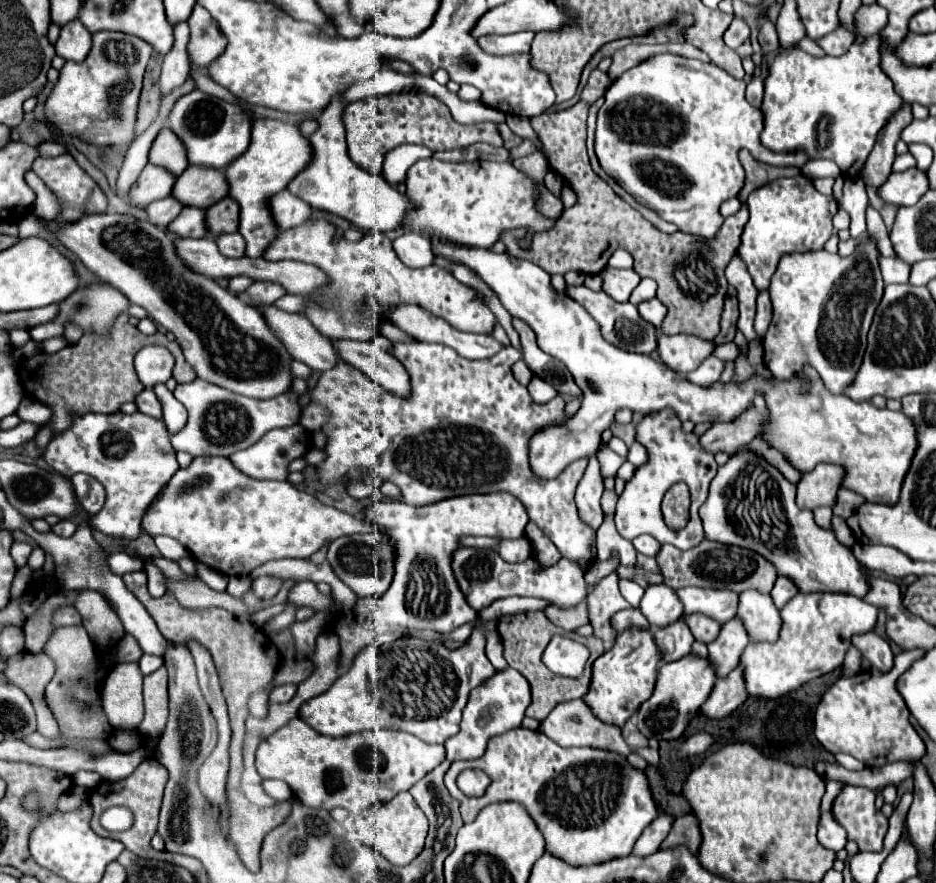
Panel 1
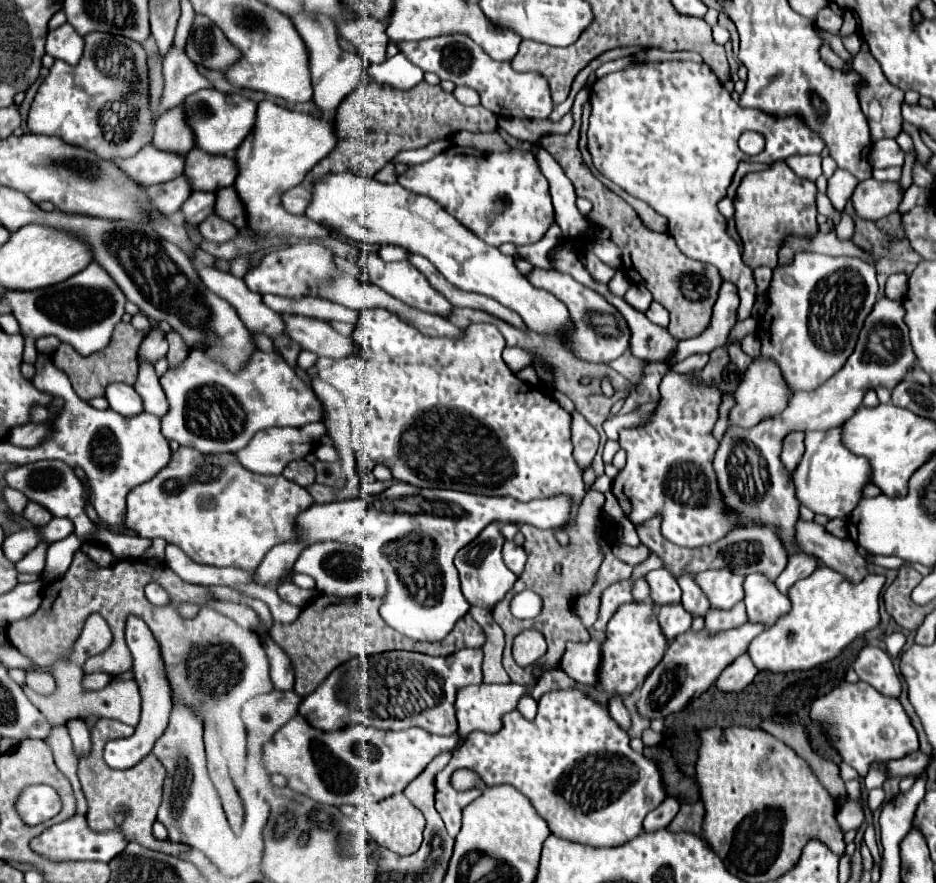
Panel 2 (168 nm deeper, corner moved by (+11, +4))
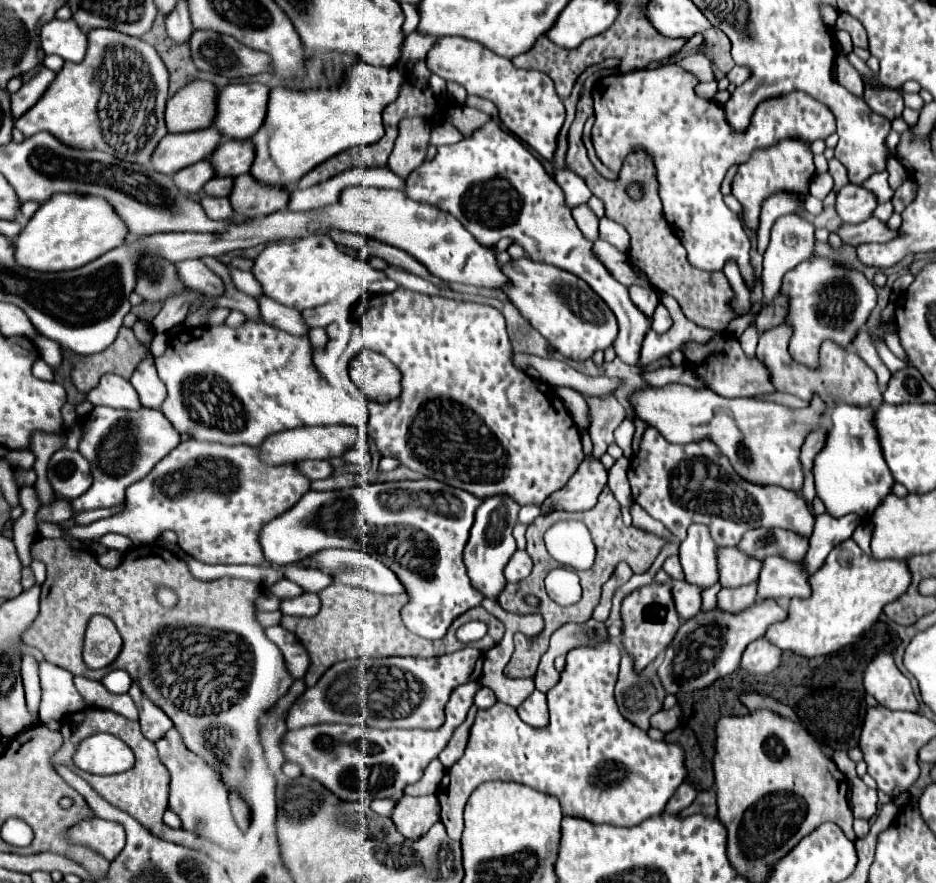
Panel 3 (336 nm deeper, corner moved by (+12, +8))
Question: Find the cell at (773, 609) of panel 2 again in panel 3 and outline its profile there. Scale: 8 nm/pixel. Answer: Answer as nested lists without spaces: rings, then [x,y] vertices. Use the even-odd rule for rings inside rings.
[[[783,557],[763,559],[763,567],[757,579],[757,601],[783,601],[793,597],[809,597],[807,573],[801,563],[785,561]]]

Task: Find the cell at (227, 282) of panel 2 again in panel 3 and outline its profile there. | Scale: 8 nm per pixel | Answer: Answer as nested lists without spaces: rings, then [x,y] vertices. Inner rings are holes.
[[[199,259],[179,261],[177,273],[181,275],[181,281],[185,281],[185,287],[195,289],[207,297],[221,297],[223,295],[223,279],[215,275],[211,269],[207,269]]]

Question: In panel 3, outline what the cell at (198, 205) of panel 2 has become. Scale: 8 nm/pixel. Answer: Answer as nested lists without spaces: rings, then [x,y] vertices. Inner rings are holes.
[[[213,177],[205,187],[203,193],[209,197],[227,197],[231,191],[233,179],[231,177]]]

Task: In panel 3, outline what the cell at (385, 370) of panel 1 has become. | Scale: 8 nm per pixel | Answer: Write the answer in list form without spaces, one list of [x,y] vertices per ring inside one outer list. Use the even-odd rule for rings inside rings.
[[[261,297],[259,299],[259,307],[261,307],[261,315],[263,315],[263,321],[267,325],[273,325],[281,331],[287,331],[291,335],[297,335],[297,337],[307,337],[309,335],[309,327],[303,319],[303,315],[293,309],[293,307],[287,307],[287,305],[281,305],[269,297]]]

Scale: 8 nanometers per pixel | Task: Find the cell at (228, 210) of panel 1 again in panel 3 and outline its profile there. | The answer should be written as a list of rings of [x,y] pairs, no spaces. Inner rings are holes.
[[[247,173],[233,179],[229,201],[239,219],[257,219],[261,215],[265,217],[275,211],[287,209],[289,191],[265,189],[265,185],[257,185],[257,181],[253,181]]]

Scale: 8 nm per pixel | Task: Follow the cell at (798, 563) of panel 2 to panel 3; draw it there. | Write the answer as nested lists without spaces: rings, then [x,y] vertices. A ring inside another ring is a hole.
[[[829,513],[819,515],[809,541],[809,549],[801,561],[805,571],[815,573],[827,559],[829,551],[853,535],[859,521],[861,519],[857,515],[845,515],[845,517],[831,517]]]

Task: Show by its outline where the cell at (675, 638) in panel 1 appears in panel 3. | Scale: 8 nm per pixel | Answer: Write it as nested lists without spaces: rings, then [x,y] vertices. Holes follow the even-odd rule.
[[[673,581],[671,593],[677,613],[683,621],[693,619],[701,611],[701,589],[697,589],[695,585],[685,585],[685,581]]]

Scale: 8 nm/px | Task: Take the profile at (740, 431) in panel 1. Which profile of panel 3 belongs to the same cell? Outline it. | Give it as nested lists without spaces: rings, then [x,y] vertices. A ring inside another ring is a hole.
[[[783,323],[775,329],[765,331],[759,335],[759,345],[757,345],[757,359],[769,369],[769,379],[773,379],[773,387],[781,393],[791,393],[797,395],[799,399],[811,399],[813,393],[819,393],[825,397],[829,409],[837,405],[839,401],[845,401],[849,405],[859,405],[859,407],[877,407],[883,403],[877,377],[873,369],[853,351],[835,347],[831,341],[825,341],[821,345],[821,365],[819,369],[807,369],[795,361],[791,361],[787,353],[787,343],[791,337],[791,329]]]

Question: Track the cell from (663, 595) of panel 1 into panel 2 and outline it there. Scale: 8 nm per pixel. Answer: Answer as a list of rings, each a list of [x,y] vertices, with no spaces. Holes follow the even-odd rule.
[[[658,569],[658,571],[650,571],[646,575],[648,583],[650,583],[650,591],[652,591],[652,601],[660,607],[666,603],[676,603],[680,601],[680,589],[678,583],[674,579],[672,573],[666,573],[666,569]]]

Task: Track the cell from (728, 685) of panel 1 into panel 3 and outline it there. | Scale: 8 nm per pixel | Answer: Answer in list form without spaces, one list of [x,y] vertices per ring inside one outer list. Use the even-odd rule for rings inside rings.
[[[757,639],[743,651],[741,669],[755,675],[767,675],[779,665],[779,657],[781,651],[775,645],[769,645],[765,639]]]

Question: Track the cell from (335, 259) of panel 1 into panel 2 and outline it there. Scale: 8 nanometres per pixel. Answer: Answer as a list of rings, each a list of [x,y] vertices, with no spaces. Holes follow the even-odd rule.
[[[376,253],[372,255],[362,255],[360,257],[360,265],[364,269],[368,269],[368,275],[372,279],[374,285],[378,285],[380,289],[384,289],[388,295],[400,299],[402,303],[420,309],[420,311],[428,311],[428,313],[436,313],[436,315],[448,315],[452,305],[446,301],[446,297],[442,297],[442,293],[438,293],[436,289],[430,287],[430,283],[426,281],[426,277],[422,277],[422,273],[418,269],[414,269],[410,263],[400,261],[400,263],[384,263]]]

